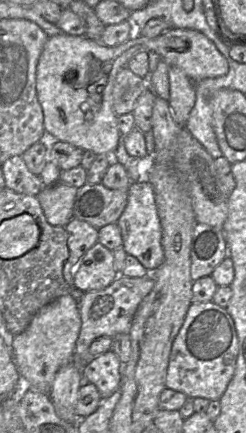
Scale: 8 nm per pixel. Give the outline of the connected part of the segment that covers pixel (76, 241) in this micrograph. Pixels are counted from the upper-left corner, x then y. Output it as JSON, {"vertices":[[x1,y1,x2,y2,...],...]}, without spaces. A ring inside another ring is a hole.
{"vertices":[[72,218,65,226,68,234,69,257,63,268,65,281,73,288,74,270,82,256,98,242,98,229,86,221]]}

